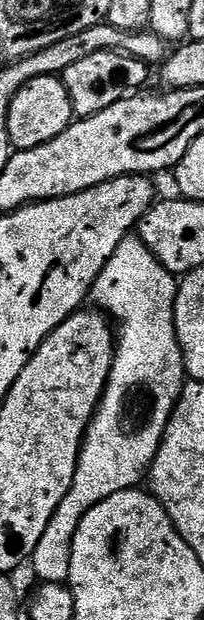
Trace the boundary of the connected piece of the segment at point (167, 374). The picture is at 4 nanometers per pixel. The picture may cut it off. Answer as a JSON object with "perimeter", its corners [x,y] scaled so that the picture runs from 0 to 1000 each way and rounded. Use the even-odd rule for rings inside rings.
{"perimeter":[[[672,376],[623,377],[598,384],[598,394],[539,413],[520,432],[466,448],[441,476],[446,485],[539,500],[588,523],[588,550],[598,556],[569,561],[554,573],[549,603],[520,624],[525,634],[627,635],[613,655],[539,655],[475,666],[431,706],[373,744],[363,761],[343,768],[343,781],[324,794],[304,794],[304,806],[245,826],[225,845],[186,855],[186,865],[152,873],[147,884],[108,902],[118,926],[162,942],[245,944],[289,934],[314,905],[314,874],[328,871],[353,840],[402,819],[422,819],[461,805],[500,800],[525,790],[569,784],[618,784],[711,769],[725,750],[745,740],[755,723],[794,703],[794,690],[833,671],[863,650],[863,639],[892,632],[912,619],[902,582],[863,540],[853,523],[853,497],[843,495],[843,466],[863,460],[868,444],[833,440],[755,411],[730,406]]]}

